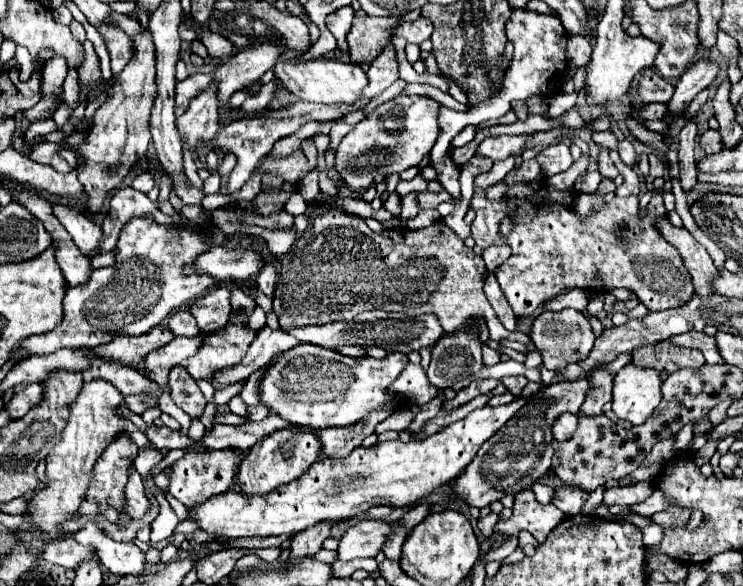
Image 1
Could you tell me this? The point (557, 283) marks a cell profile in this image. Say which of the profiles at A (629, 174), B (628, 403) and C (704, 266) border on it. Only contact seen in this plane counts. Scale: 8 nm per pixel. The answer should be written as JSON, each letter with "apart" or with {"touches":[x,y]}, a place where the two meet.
{"A":{"touches":[627,196]},"B":"apart","C":{"touches":[674,249]}}

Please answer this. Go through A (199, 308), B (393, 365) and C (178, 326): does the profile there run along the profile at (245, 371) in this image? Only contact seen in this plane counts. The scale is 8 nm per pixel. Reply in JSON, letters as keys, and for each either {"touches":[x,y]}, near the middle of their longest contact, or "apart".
{"A":"apart","B":{"touches":[289,348]},"C":"apart"}

